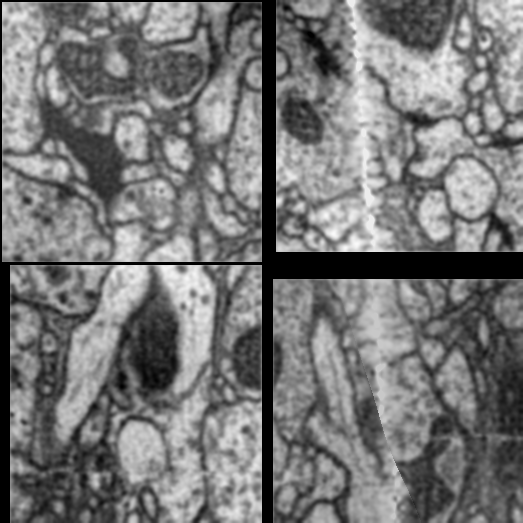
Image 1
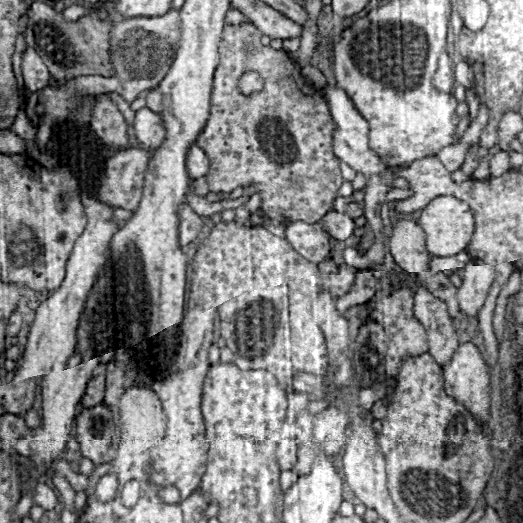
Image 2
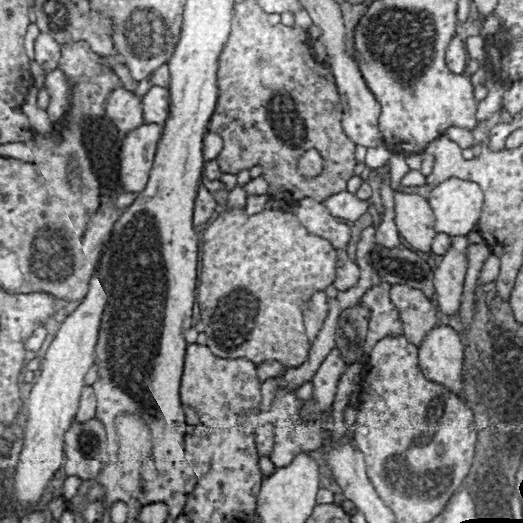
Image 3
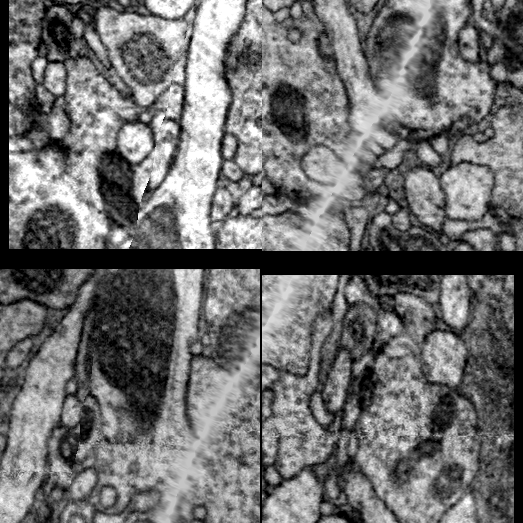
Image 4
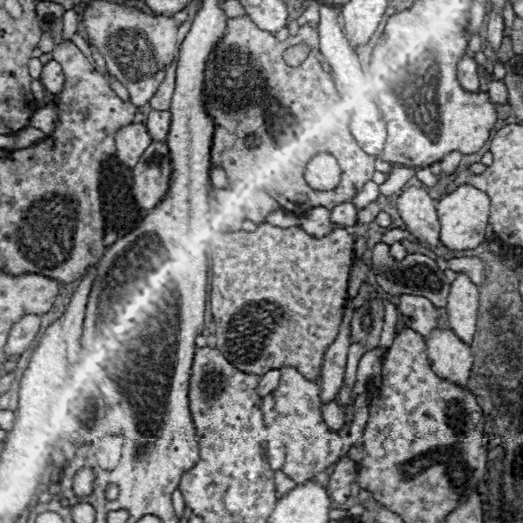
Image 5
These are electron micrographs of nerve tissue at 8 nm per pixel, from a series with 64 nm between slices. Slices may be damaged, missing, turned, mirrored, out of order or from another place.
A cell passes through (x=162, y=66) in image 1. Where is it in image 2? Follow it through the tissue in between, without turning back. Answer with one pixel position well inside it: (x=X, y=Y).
(x=144, y=48)

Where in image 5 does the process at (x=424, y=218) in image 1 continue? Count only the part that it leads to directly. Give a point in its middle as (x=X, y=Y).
(x=417, y=209)

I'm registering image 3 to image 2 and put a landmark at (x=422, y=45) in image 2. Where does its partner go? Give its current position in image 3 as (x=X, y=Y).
(x=433, y=24)

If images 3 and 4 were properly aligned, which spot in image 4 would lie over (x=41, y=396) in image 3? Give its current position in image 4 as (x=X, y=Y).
(x=25, y=407)

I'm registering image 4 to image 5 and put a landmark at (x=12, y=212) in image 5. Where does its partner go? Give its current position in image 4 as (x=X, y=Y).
(x=18, y=215)

